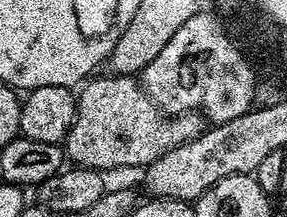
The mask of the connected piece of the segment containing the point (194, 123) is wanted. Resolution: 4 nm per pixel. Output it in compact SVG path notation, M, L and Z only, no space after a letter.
M105 74L99 79L91 78L77 92L78 108L72 129L64 140L66 157L71 164L101 173L117 167L145 169L164 153L200 137L206 130L207 120L197 111L171 115L157 107L135 76Z

